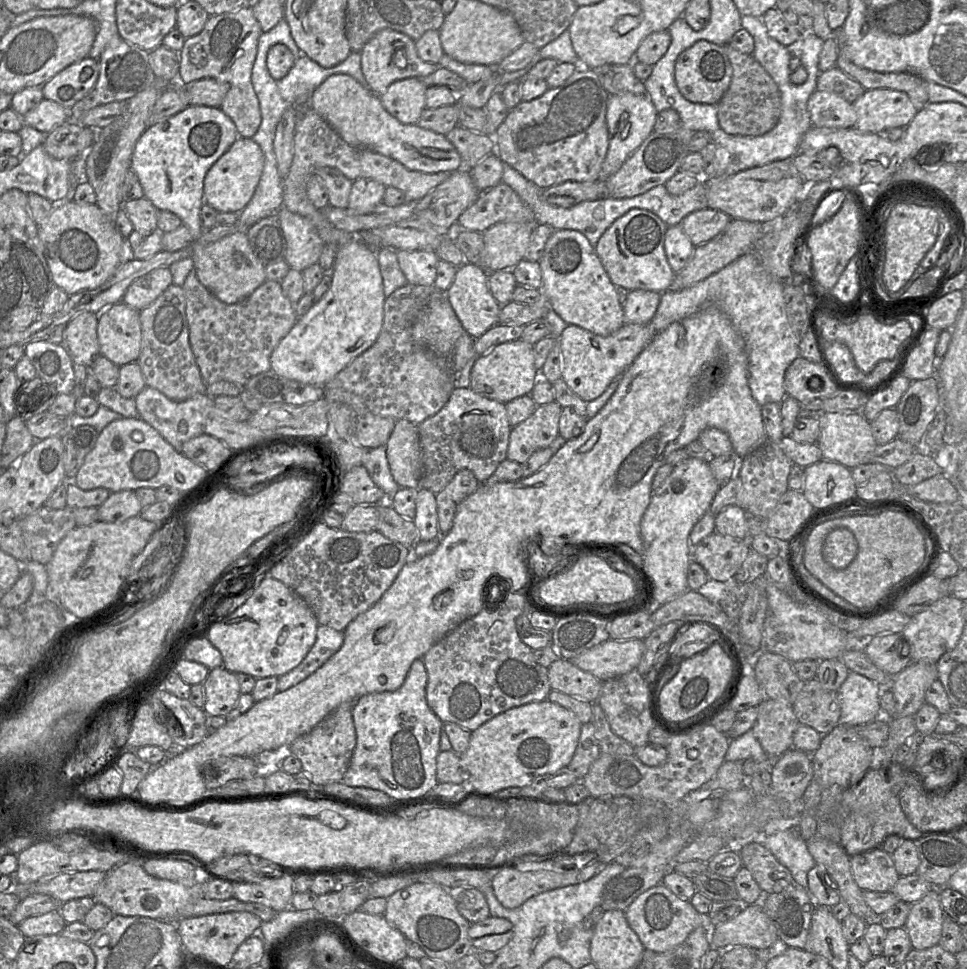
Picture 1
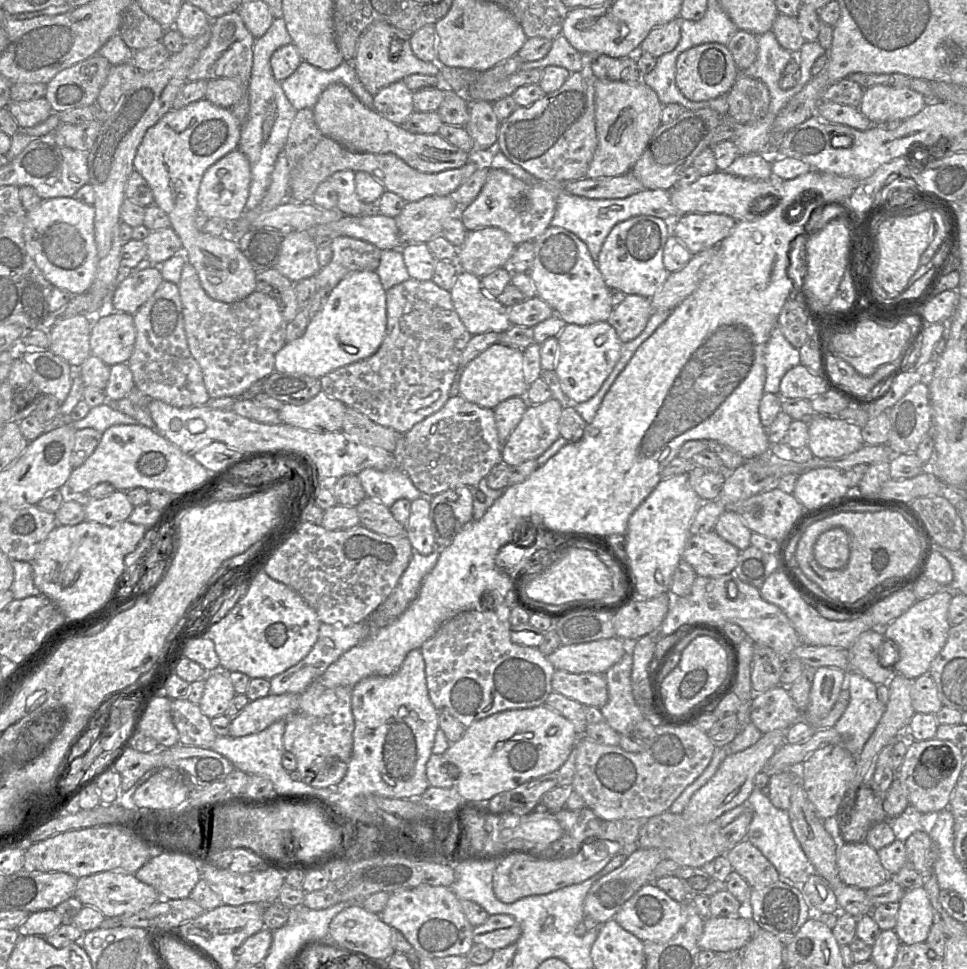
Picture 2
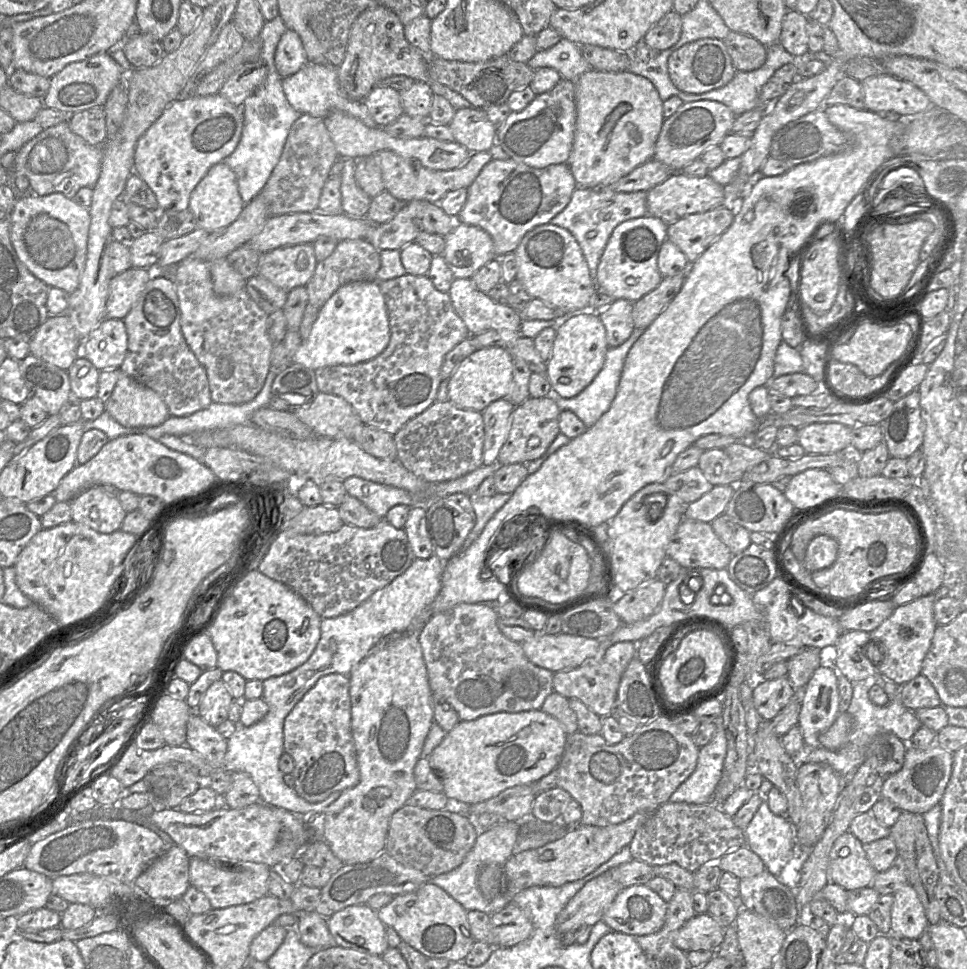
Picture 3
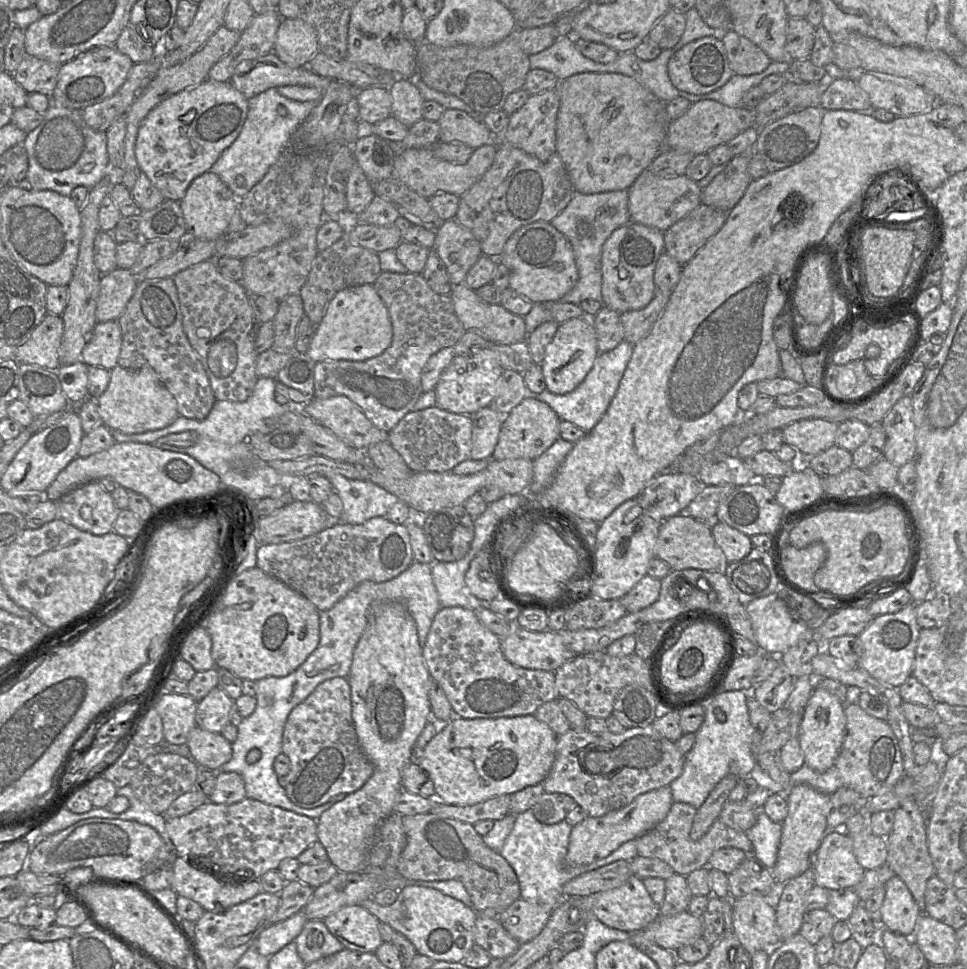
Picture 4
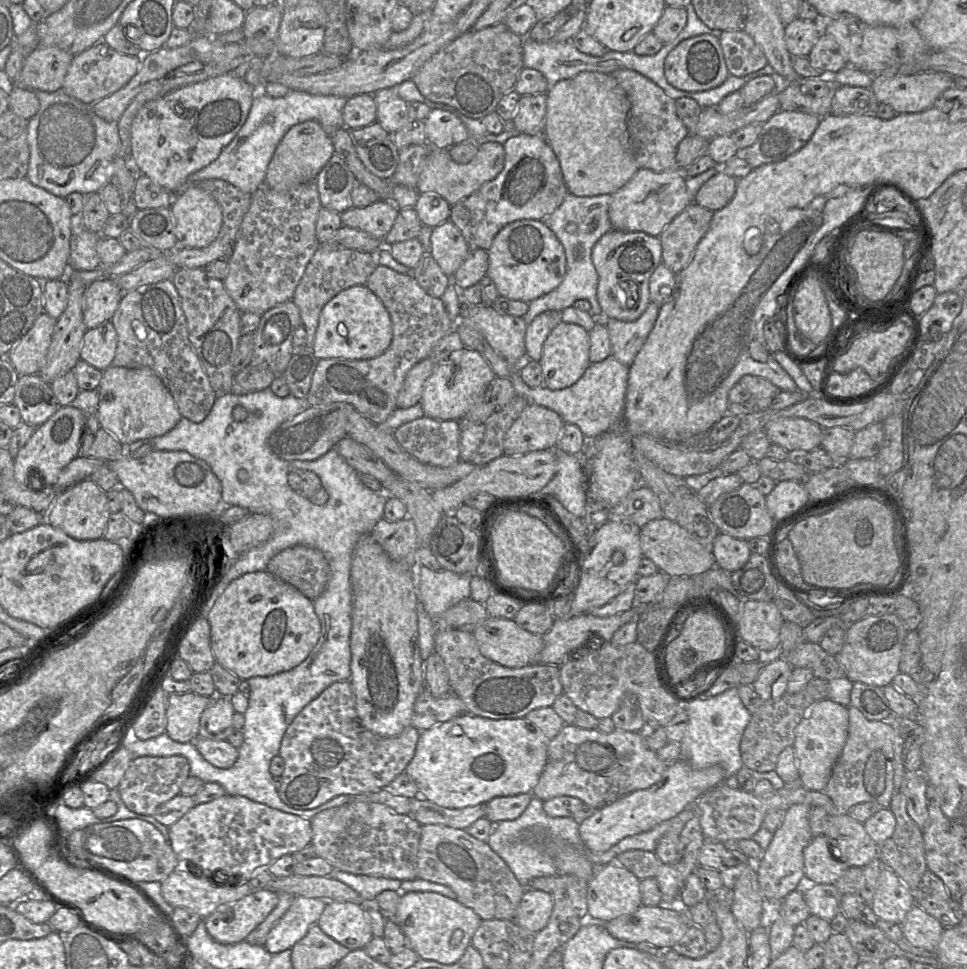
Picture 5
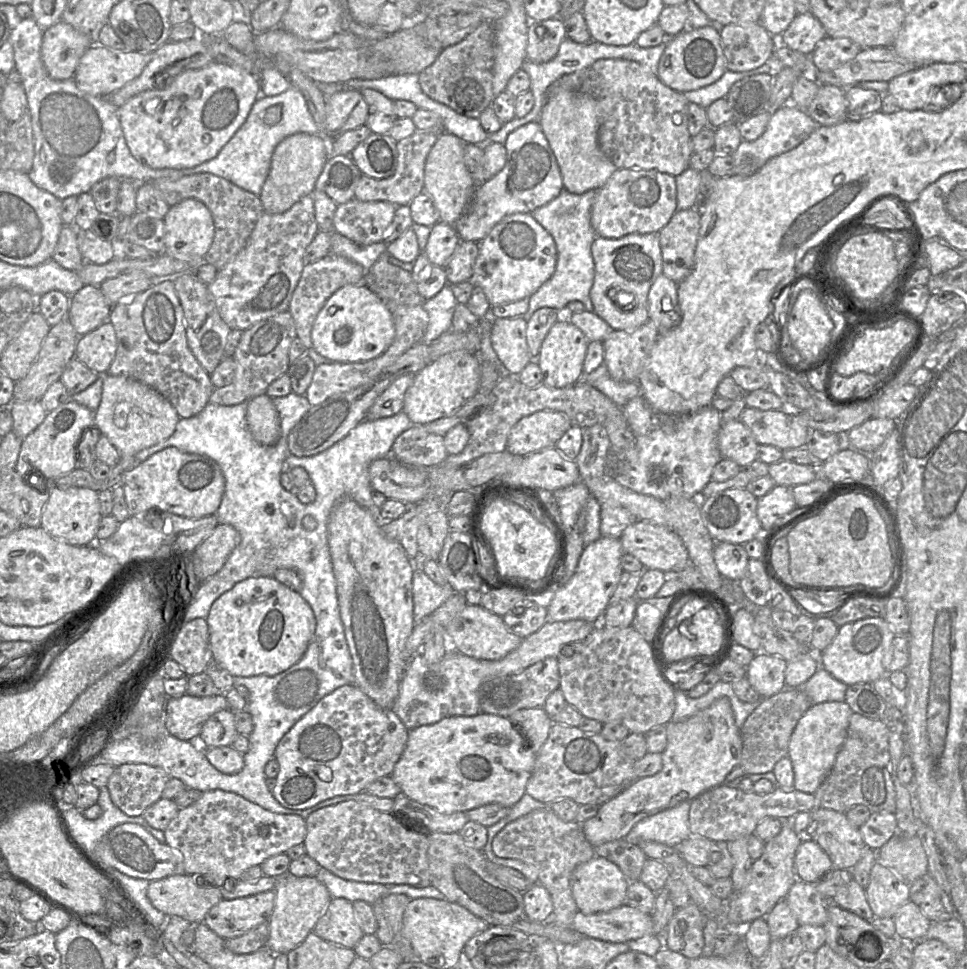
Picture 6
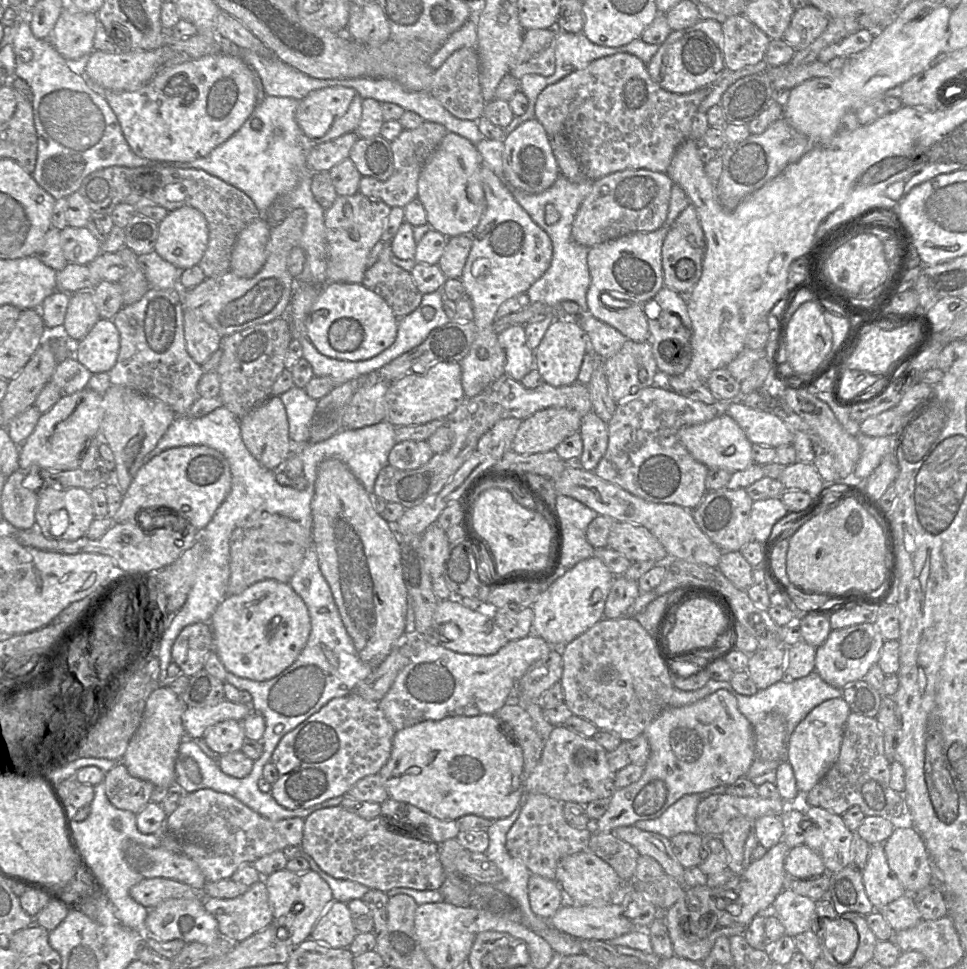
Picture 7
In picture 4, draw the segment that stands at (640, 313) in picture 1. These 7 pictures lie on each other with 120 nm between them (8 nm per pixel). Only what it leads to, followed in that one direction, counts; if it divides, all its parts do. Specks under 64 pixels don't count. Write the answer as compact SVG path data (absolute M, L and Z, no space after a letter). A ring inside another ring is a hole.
M606 306L598 311L594 317L588 317L595 329L599 353L614 349L625 338L620 314Z

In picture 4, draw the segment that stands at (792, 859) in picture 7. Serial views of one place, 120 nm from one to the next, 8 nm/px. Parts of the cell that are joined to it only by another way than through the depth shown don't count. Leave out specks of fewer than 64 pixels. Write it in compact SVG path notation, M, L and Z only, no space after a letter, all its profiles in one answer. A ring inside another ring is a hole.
M844 824L827 832L813 854L811 865L815 885L825 889L854 888L862 880L865 869L857 862L853 842Z

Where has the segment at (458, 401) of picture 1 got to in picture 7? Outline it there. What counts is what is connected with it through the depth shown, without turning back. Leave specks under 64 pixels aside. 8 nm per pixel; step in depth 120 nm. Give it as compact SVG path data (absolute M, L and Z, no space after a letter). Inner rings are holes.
M403 441L391 449L388 464L400 470L413 470L426 464L433 455L427 441Z

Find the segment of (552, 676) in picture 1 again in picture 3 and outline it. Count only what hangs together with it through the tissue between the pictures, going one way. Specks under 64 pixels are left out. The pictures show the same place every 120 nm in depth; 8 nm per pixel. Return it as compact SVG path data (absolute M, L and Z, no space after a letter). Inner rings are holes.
M594 657L578 667L555 672L553 690L580 700L600 717L608 716L615 710L622 674L602 657Z

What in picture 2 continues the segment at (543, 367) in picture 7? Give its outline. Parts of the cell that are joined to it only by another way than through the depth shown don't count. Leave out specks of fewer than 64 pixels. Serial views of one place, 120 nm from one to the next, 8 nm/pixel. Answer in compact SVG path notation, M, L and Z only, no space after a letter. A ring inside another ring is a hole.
M607 321L589 325L566 324L557 336L558 358L555 372L569 403L582 403L592 398L618 362L623 343Z

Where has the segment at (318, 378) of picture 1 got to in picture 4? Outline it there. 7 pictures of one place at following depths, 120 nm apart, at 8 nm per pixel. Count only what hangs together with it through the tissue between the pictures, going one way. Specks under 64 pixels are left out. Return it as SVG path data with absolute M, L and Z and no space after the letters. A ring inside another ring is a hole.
M373 284L351 286L337 292L328 303L306 354L316 363L365 361L382 354L390 346L392 336L389 312Z

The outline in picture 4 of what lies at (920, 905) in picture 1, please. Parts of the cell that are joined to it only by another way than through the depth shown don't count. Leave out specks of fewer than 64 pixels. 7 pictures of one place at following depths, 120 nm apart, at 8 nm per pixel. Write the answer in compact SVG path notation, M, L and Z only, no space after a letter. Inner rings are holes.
M896 875L885 884L880 912L884 928L907 937L913 936L916 921L922 913L906 884Z

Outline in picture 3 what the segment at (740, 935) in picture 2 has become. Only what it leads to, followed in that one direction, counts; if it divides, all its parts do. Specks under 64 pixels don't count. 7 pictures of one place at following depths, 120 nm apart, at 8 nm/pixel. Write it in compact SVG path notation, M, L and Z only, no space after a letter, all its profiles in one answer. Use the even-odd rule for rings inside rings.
M708 913L697 914L672 933L672 942L685 952L716 950L724 940L725 930Z

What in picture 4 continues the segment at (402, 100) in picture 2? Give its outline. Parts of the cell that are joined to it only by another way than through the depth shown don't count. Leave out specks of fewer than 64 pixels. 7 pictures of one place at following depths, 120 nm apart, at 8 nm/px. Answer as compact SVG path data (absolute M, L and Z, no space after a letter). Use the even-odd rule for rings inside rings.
M368 87L356 95L358 118L365 126L372 126L392 114L389 87Z

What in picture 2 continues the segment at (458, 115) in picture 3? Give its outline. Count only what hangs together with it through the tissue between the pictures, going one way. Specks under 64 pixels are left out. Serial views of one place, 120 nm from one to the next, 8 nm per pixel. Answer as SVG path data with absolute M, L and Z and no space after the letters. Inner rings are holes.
M469 101L470 119L464 126L475 151L492 151L497 145L501 121L497 118L493 103Z

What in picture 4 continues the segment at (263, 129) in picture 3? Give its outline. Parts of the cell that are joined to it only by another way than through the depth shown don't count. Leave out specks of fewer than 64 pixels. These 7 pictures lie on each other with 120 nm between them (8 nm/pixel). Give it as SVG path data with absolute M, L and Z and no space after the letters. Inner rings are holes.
M270 88L248 99L248 114L239 136L223 151L209 171L219 176L237 199L243 198L278 160L296 129L317 104L285 98L277 88Z

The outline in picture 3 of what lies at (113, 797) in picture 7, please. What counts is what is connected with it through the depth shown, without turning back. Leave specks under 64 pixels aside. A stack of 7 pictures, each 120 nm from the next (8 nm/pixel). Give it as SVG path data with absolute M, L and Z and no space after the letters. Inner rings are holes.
M169 762L151 769L143 778L151 791L167 808L177 808L184 798L202 784L198 769L184 762Z

